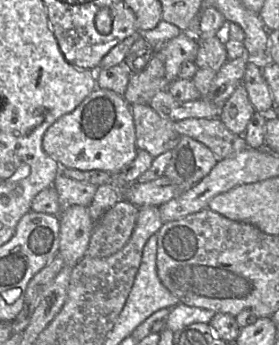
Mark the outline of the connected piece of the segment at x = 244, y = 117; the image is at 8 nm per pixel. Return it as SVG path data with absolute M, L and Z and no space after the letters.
M240 83L222 107L220 119L229 131L243 136L246 127L255 113L243 83Z

